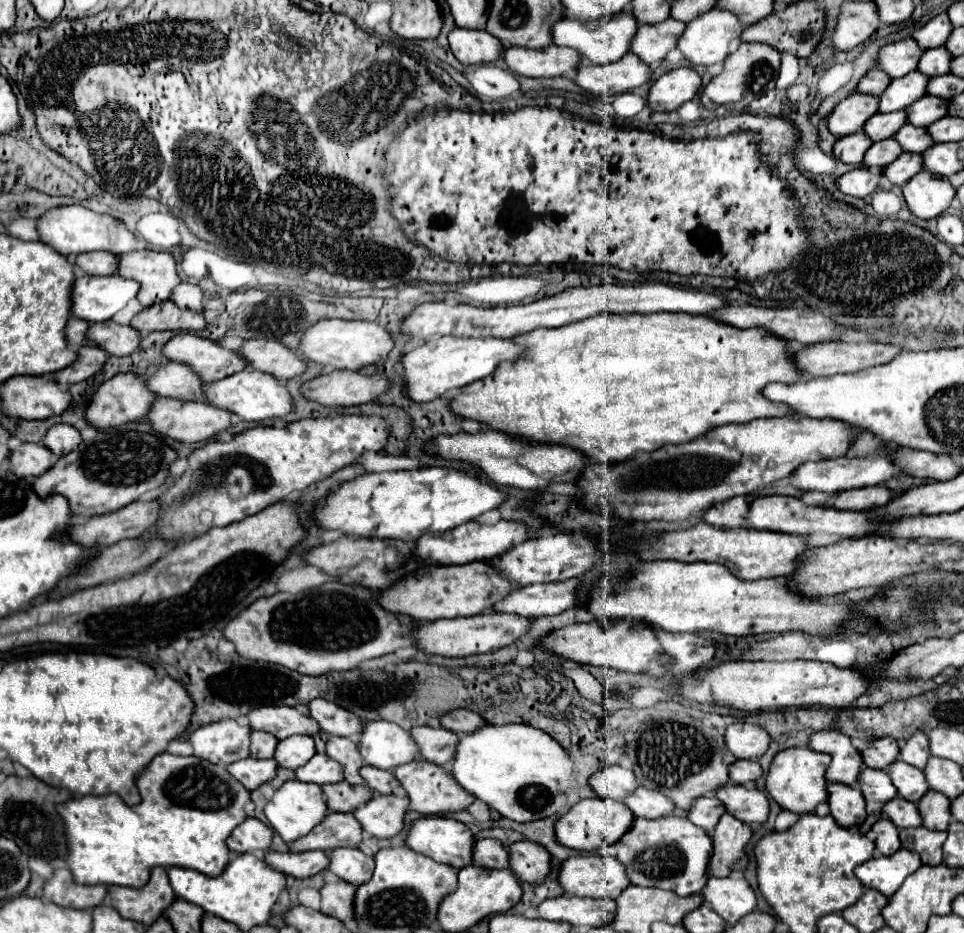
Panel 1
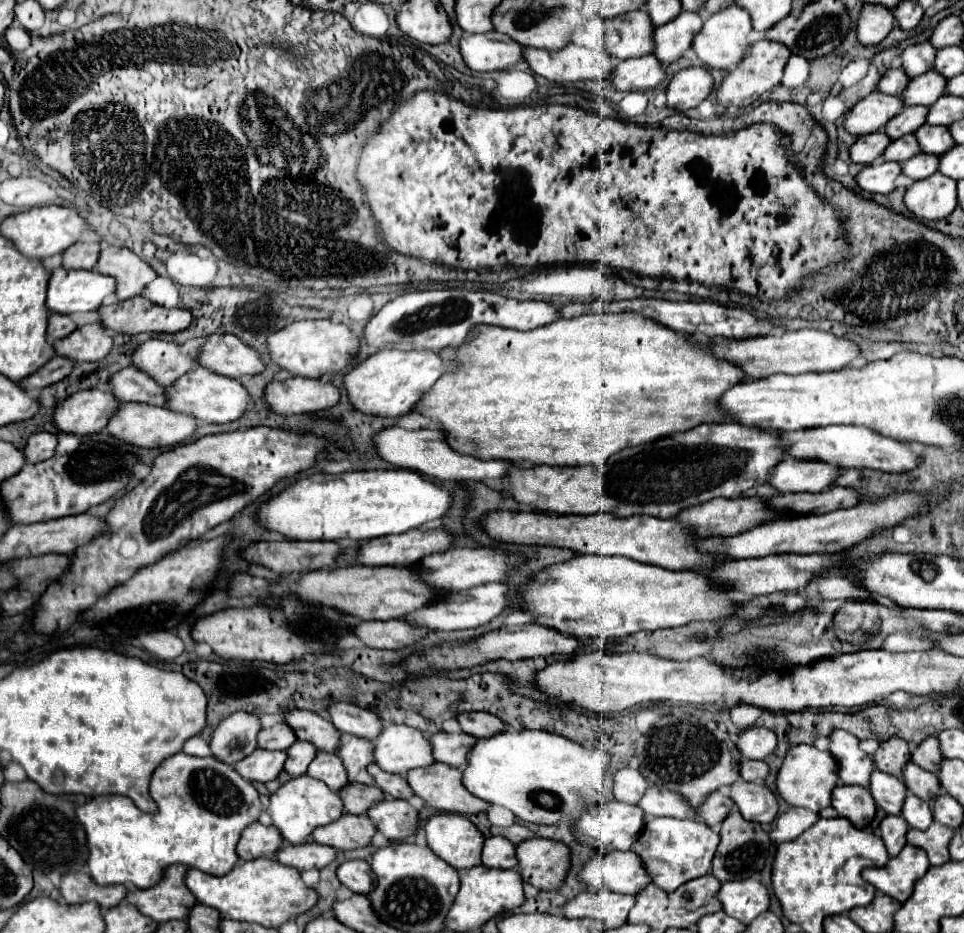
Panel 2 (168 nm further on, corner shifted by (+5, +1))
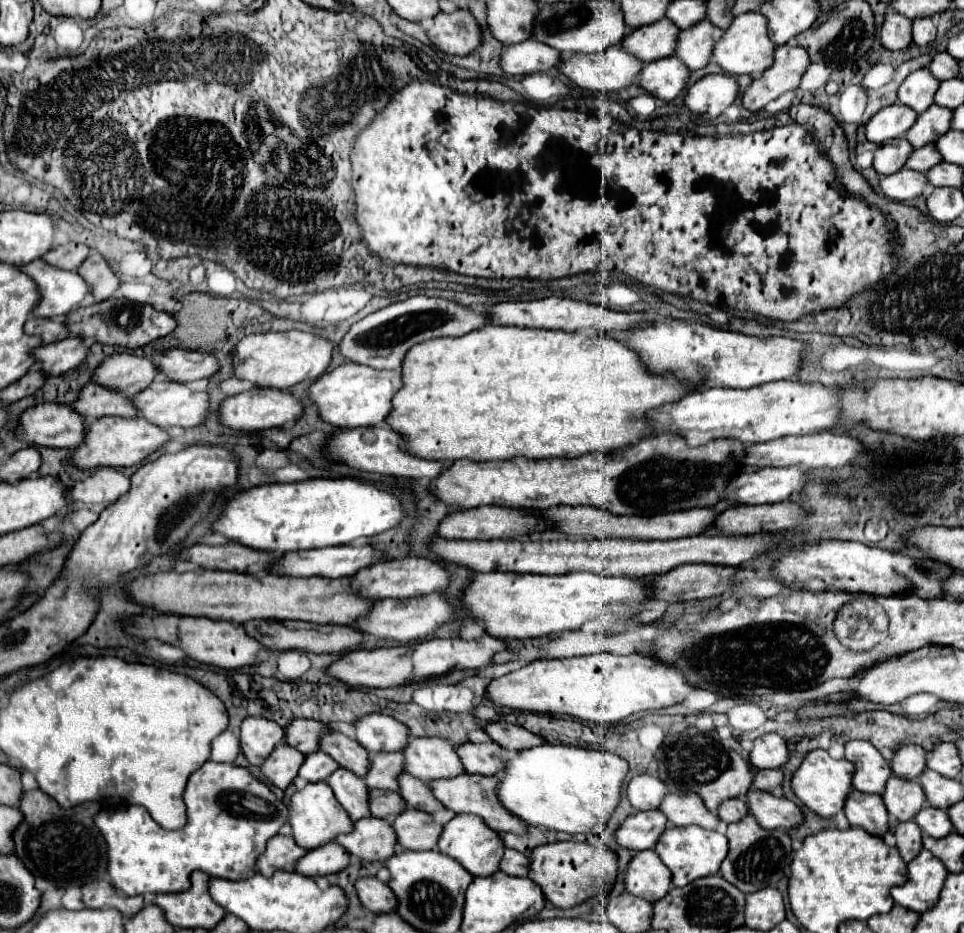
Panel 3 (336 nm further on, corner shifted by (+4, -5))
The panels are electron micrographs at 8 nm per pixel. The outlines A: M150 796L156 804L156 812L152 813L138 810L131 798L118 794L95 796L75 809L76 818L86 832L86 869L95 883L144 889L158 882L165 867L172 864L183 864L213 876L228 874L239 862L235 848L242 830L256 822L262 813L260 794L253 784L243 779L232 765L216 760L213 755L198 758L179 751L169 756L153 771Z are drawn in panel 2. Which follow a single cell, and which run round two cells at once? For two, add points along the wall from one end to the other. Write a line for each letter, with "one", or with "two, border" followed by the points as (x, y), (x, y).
A: one

